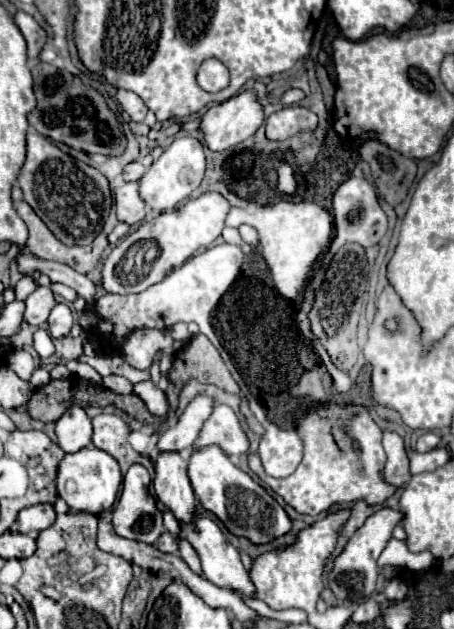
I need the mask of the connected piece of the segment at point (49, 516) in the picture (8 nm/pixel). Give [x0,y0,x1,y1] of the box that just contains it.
[18,504,56,534]

